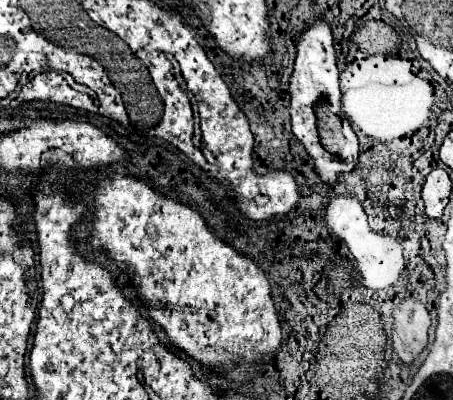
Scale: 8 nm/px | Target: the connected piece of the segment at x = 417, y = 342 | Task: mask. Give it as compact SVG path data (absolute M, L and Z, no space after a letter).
M404 298L398 304L398 322L392 324L392 348L404 364L412 364L428 346L430 312L422 302Z

